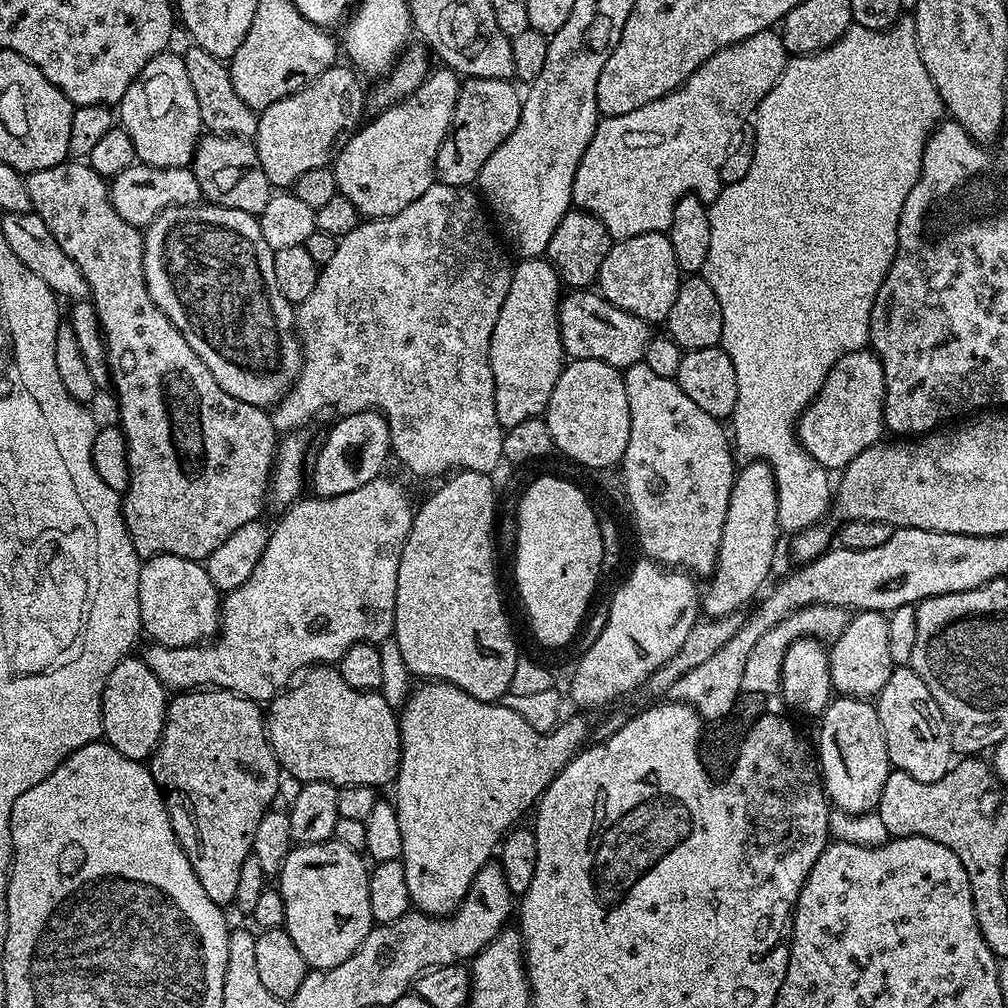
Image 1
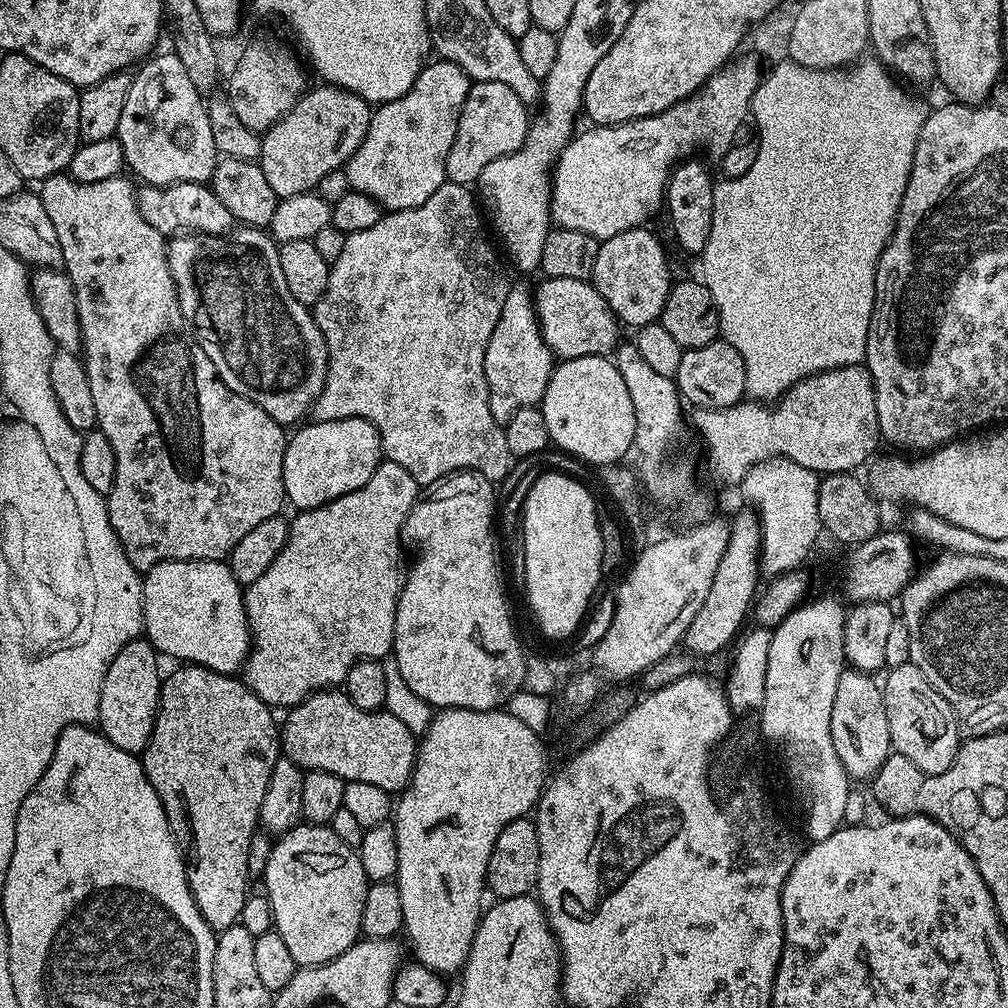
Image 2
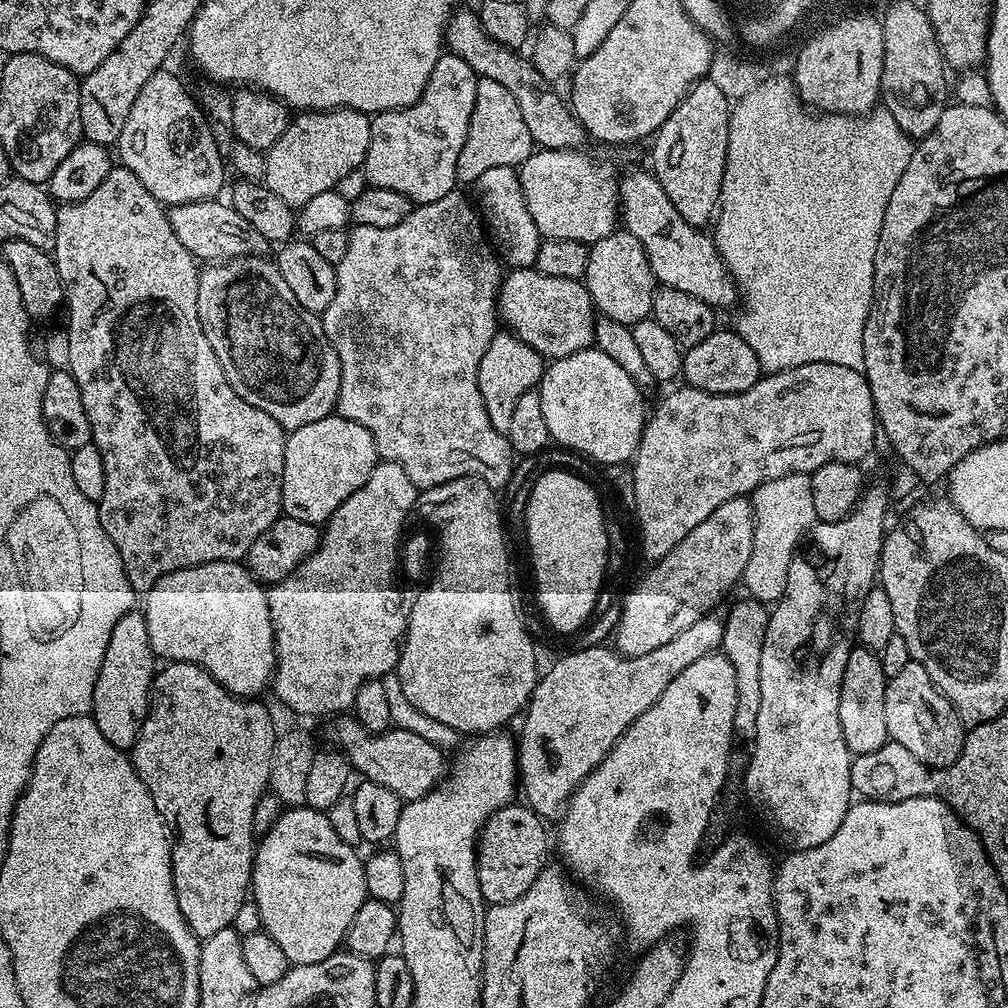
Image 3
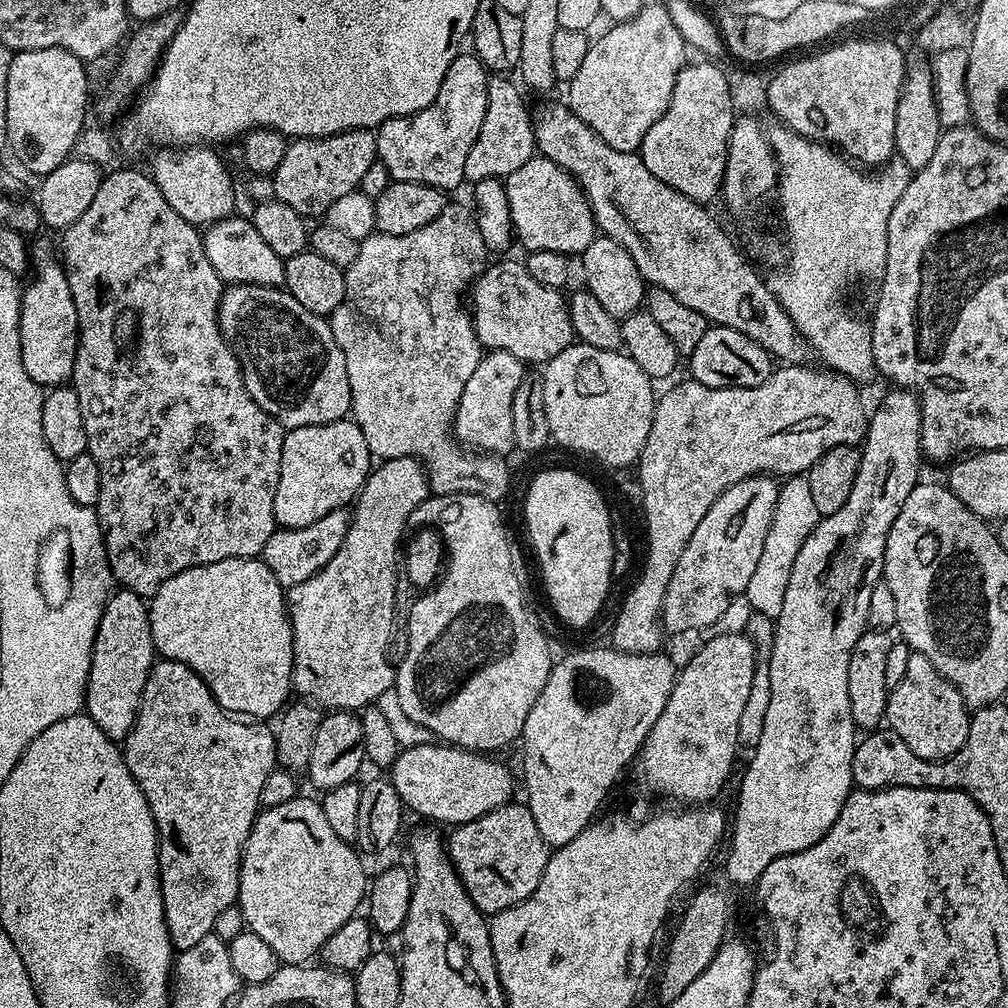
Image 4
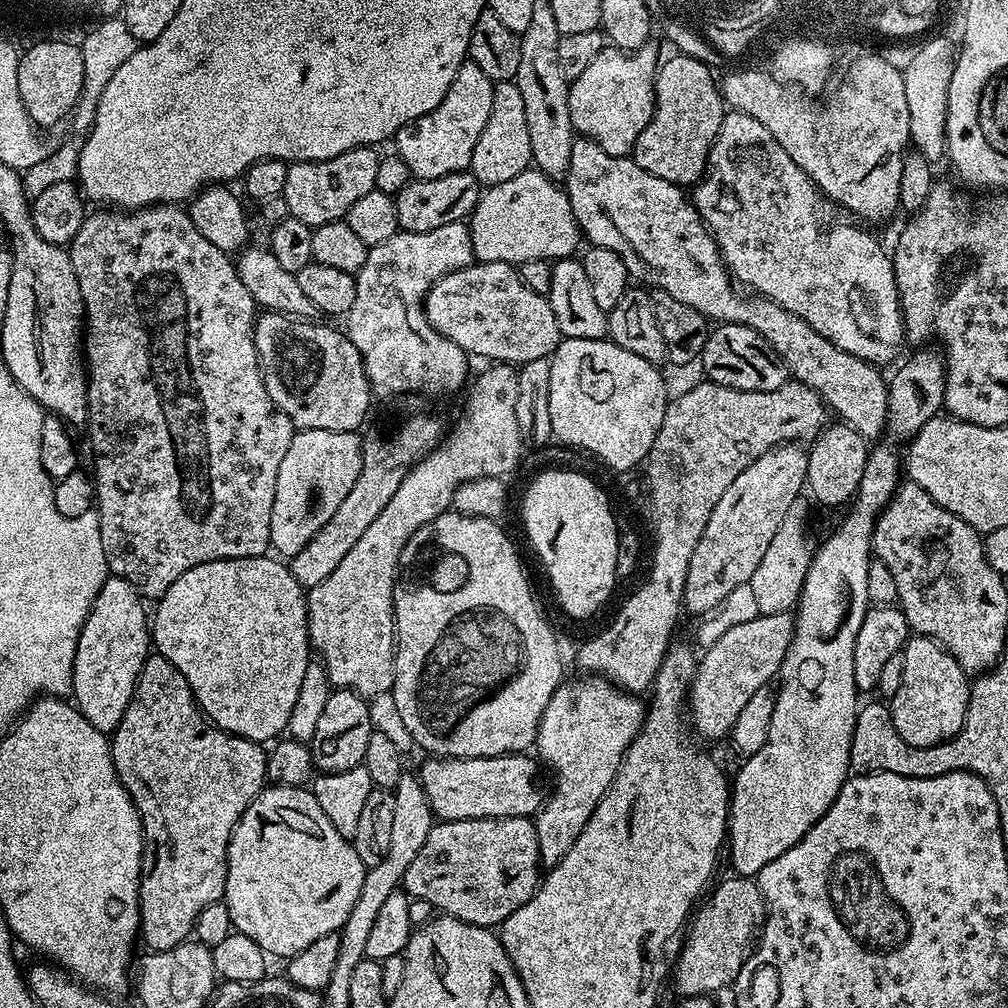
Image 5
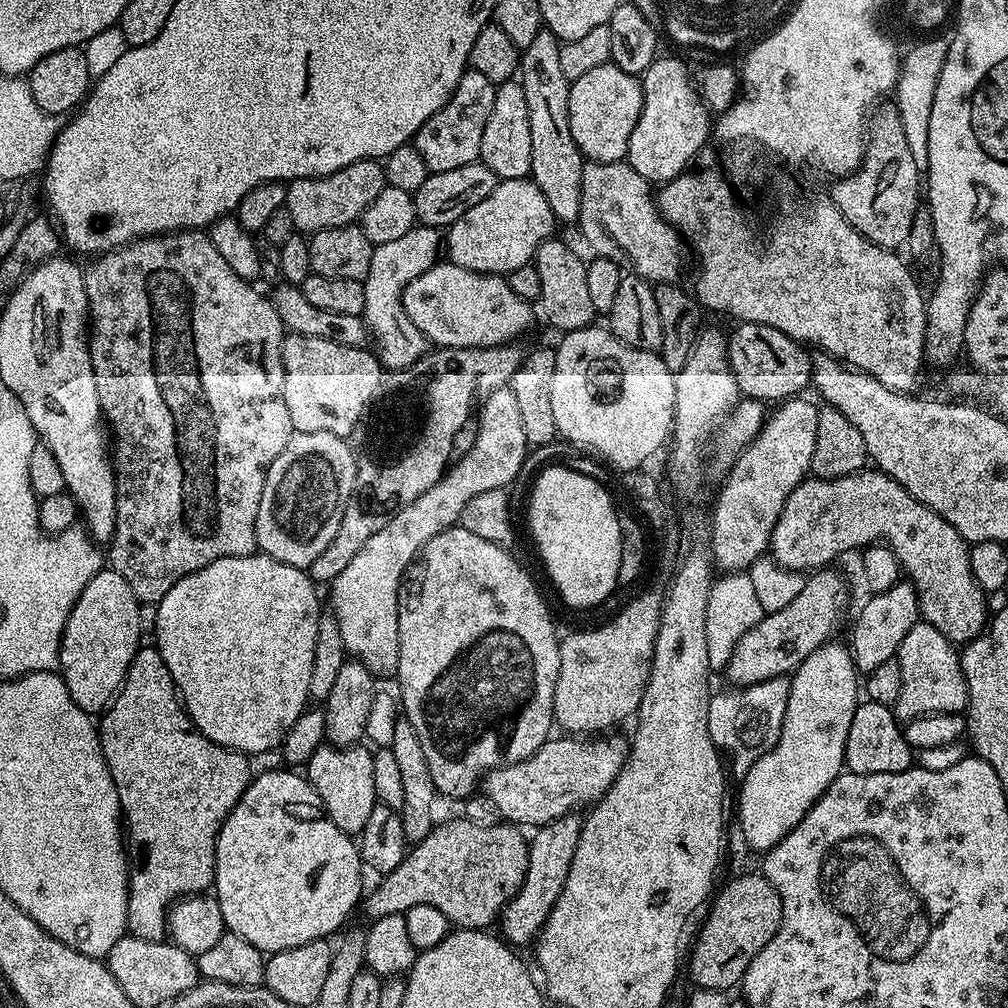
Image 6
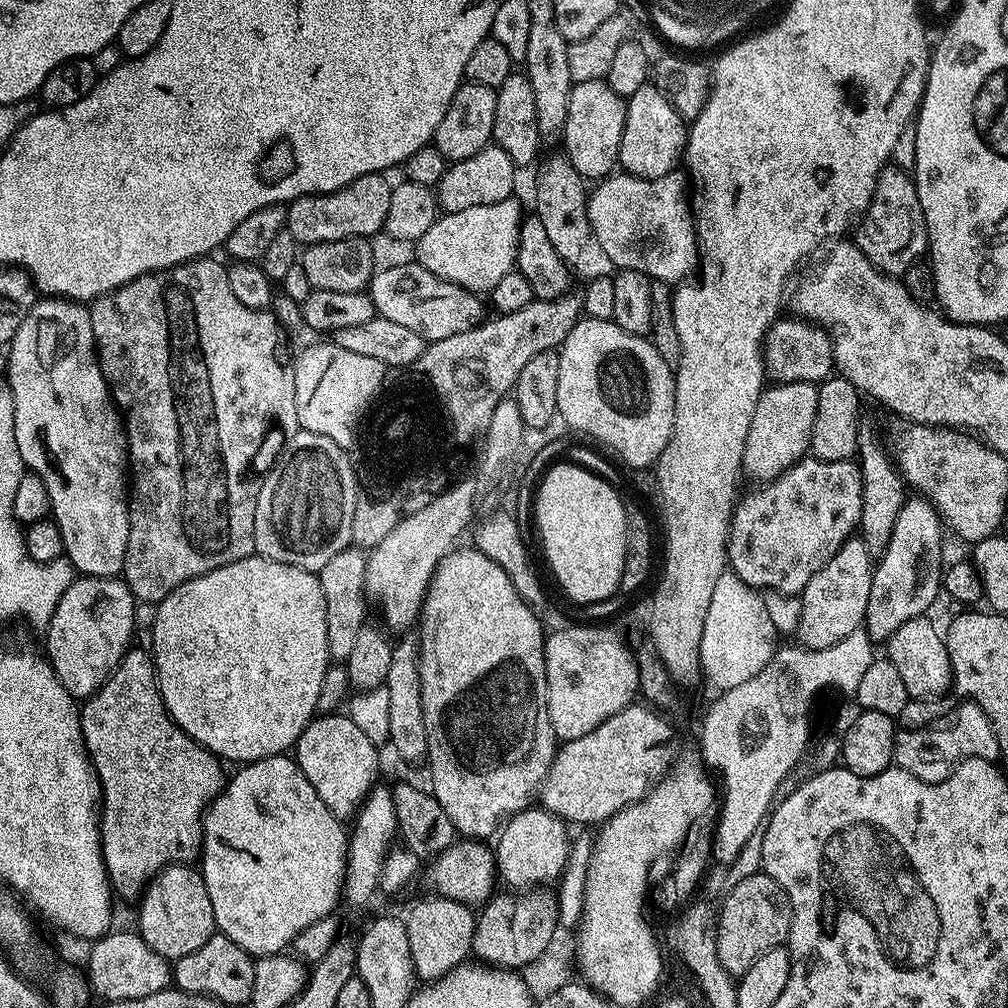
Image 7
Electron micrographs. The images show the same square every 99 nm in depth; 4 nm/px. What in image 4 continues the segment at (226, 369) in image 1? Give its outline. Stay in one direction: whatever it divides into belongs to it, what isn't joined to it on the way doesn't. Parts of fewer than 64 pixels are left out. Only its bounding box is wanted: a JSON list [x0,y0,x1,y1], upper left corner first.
[216,284,352,429]

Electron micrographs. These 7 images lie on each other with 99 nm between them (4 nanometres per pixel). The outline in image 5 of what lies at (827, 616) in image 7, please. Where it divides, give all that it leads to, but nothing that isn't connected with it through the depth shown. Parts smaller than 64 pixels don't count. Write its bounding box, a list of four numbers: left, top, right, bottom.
[686,612,793,741]

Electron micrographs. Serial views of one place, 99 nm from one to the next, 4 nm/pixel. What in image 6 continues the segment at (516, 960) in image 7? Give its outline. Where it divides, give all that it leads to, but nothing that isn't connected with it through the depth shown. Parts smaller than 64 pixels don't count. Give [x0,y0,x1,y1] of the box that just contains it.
[498,814,584,945]

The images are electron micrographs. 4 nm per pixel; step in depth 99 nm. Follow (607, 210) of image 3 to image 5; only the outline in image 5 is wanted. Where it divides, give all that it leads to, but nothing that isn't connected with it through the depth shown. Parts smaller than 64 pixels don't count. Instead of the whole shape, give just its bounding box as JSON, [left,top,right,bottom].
[468,166,582,266]

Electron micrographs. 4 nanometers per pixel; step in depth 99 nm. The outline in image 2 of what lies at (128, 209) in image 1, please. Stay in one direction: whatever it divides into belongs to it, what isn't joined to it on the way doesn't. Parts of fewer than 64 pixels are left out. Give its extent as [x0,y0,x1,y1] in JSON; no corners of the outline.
[136,184,234,238]

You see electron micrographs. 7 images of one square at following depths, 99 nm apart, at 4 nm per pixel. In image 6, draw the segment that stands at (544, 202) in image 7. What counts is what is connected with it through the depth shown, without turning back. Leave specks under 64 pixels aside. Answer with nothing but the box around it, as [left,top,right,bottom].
[518,30,586,225]

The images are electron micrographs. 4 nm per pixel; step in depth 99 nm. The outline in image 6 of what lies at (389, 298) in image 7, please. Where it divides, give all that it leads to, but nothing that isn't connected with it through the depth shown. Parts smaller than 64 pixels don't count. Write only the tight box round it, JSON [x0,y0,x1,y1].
[404,262,533,348]

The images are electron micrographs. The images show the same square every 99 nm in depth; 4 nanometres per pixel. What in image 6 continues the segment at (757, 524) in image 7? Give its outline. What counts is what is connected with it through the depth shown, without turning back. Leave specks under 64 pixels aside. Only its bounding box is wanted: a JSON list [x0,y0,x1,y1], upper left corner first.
[771,470,990,646]

